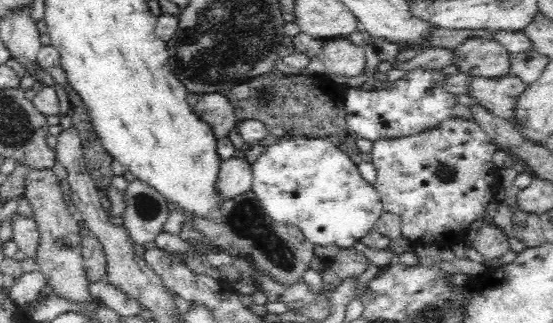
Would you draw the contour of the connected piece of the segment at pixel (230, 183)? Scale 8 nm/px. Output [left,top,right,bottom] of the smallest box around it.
[215,157,253,200]

